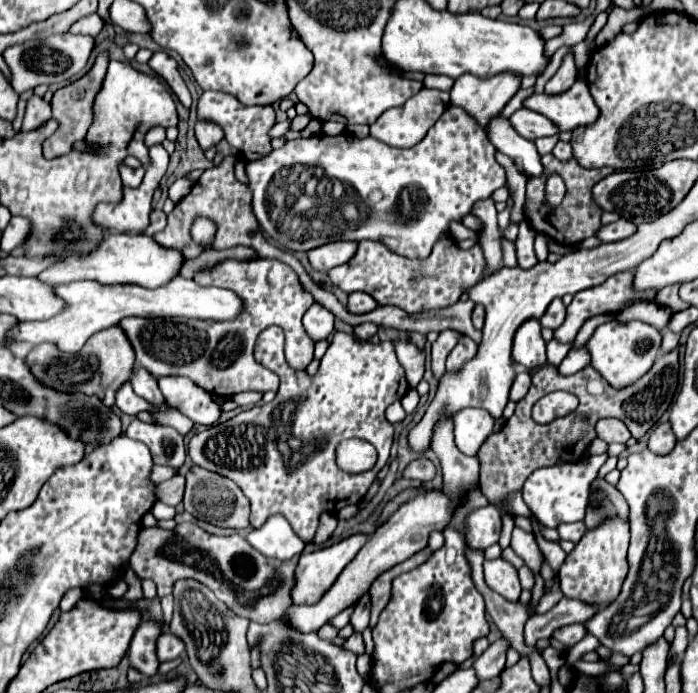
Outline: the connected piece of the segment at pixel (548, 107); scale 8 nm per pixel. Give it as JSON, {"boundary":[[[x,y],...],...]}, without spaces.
{"boundary":[[[581,79],[561,95],[531,95],[523,105],[545,115],[559,131],[575,131],[575,127],[587,127],[599,119],[599,107],[595,105],[587,83]]]}

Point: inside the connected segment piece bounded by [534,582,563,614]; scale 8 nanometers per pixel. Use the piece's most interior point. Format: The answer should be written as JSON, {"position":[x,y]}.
{"position":[550,599]}

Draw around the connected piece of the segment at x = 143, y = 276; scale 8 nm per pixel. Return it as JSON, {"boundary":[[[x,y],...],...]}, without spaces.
{"boundary":[[[111,233],[99,249],[95,249],[89,255],[83,257],[69,257],[63,261],[57,261],[53,267],[45,269],[39,279],[45,283],[71,283],[71,281],[83,281],[83,279],[95,279],[99,283],[137,283],[143,287],[159,287],[163,283],[169,283],[175,279],[187,259],[183,259],[181,251],[159,247],[153,237],[145,233]]]}

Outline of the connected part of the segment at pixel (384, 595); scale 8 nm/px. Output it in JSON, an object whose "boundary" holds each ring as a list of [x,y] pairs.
{"boundary":[[[421,551],[419,555],[413,555],[411,559],[407,559],[407,563],[399,563],[399,565],[395,565],[395,567],[391,567],[391,571],[385,571],[385,575],[379,575],[379,579],[371,585],[371,591],[369,591],[369,593],[371,593],[371,603],[373,603],[373,607],[371,607],[371,627],[377,623],[377,617],[379,617],[379,613],[383,611],[383,607],[389,603],[393,579],[395,579],[397,575],[401,575],[401,573],[411,571],[411,569],[417,567],[419,563],[423,563],[425,557],[427,557],[425,551]]]}

